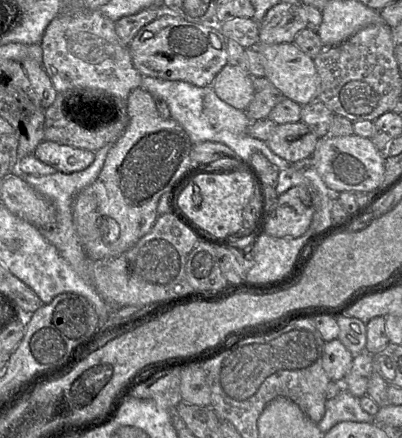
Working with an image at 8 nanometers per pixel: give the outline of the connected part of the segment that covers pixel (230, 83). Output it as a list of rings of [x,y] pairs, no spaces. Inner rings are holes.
[[[228,64],[216,75],[212,87],[222,101],[246,111],[254,97],[253,79],[249,73]]]

